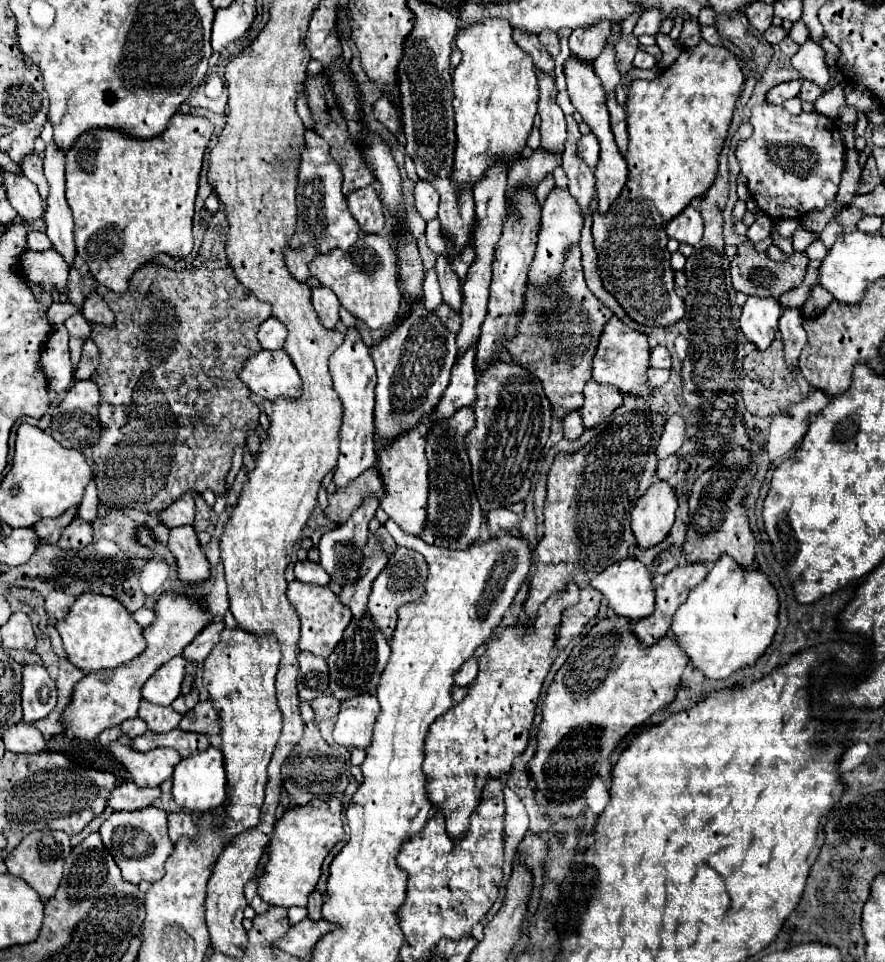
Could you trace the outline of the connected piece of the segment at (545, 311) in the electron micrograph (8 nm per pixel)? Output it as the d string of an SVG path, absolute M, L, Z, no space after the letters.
M578 245L572 247L566 257L560 283L554 283L544 291L536 291L528 285L526 303L518 335L506 345L506 349L518 359L518 363L524 363L528 371L540 379L556 415L564 417L568 411L582 407L582 389L592 377L596 345L604 323L612 317L612 311L586 287Z

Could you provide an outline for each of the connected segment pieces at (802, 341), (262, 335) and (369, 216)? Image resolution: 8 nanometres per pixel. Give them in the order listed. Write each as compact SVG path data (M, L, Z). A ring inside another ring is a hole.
M784 307L780 317L780 335L784 341L784 359L788 365L796 365L800 351L806 345L806 331L802 327L802 315L794 307Z
M276 317L266 319L258 329L258 341L260 341L262 349L274 349L274 351L282 349L286 335L288 335L286 327Z
M372 185L352 191L348 195L348 209L364 233L384 233L384 207Z

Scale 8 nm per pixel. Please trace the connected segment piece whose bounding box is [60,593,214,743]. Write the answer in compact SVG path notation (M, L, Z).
M164 593L158 599L154 613L156 613L154 623L144 629L144 637L148 641L144 653L140 653L124 667L116 667L116 671L94 671L84 675L76 683L72 697L60 717L66 735L84 743L92 743L104 729L118 727L126 719L136 719L138 705L142 701L140 689L146 683L146 679L156 669L160 669L166 661L180 655L182 649L188 643L192 643L192 639L214 619L210 613L206 613L206 609L198 601L186 599L184 595L172 595L172 593Z

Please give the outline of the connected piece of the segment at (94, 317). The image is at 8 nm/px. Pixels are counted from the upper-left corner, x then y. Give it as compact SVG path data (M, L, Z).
M92 291L92 293L84 299L80 313L82 313L84 319L88 319L90 323L104 323L104 325L112 325L112 323L114 323L112 311L108 309L108 305L104 303L104 299L102 299L96 291Z

